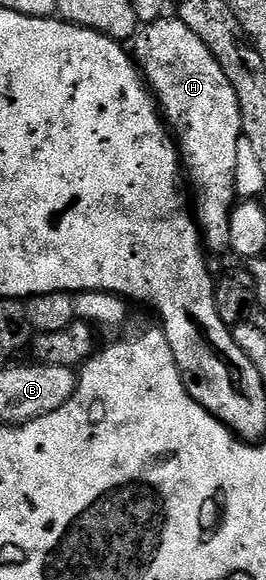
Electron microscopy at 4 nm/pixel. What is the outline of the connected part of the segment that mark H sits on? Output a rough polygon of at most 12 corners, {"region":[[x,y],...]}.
{"region":[[178,16],[133,57],[178,145],[208,251],[231,245],[243,117]]}

